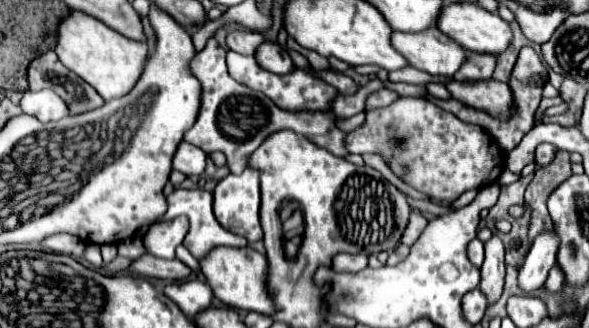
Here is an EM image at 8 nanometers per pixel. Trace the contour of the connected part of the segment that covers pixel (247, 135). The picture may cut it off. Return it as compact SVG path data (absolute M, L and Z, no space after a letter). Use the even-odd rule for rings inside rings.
M208 39L206 47L194 57L190 67L202 83L202 109L194 127L186 131L184 141L200 147L206 153L222 151L228 159L230 173L242 173L242 169L246 169L250 153L254 153L266 141L266 137L282 129L292 129L294 133L304 135L314 145L328 149L332 155L344 157L348 153L342 145L342 131L334 125L332 111L286 111L266 95L252 91L250 87L246 89L246 85L230 77L226 69L226 49L220 47L216 39Z

